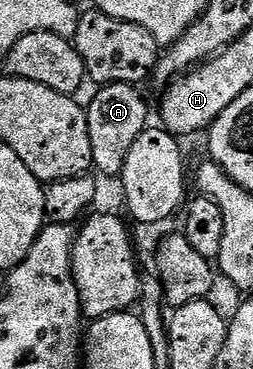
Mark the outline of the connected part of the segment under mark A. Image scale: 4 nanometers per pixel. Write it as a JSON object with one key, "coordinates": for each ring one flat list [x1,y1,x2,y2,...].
{"coordinates":[[109,84,100,86,94,92,91,103,86,103,89,142,93,144,92,167,103,174,122,175,125,160,129,160,129,148,133,148,137,136,148,129,147,102,143,99,142,89,129,84]]}

